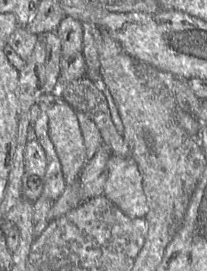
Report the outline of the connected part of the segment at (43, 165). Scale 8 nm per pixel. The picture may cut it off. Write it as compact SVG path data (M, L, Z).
M30 139L25 148L25 173L22 178L22 197L35 202L43 192L47 168L46 154L37 139Z

